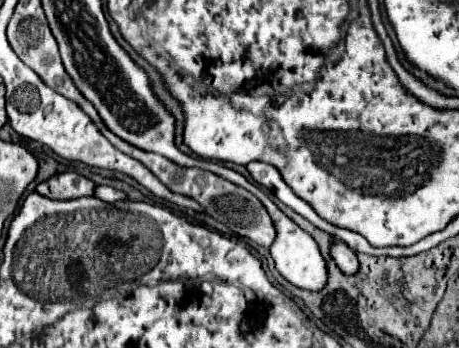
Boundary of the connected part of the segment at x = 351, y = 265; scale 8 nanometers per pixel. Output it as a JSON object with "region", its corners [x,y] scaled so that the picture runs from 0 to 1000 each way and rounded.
{"region":[[[732,693],[723,710],[723,739],[728,739],[732,761],[745,773],[745,784],[754,784],[754,790],[780,784],[780,739],[754,698]]]}

